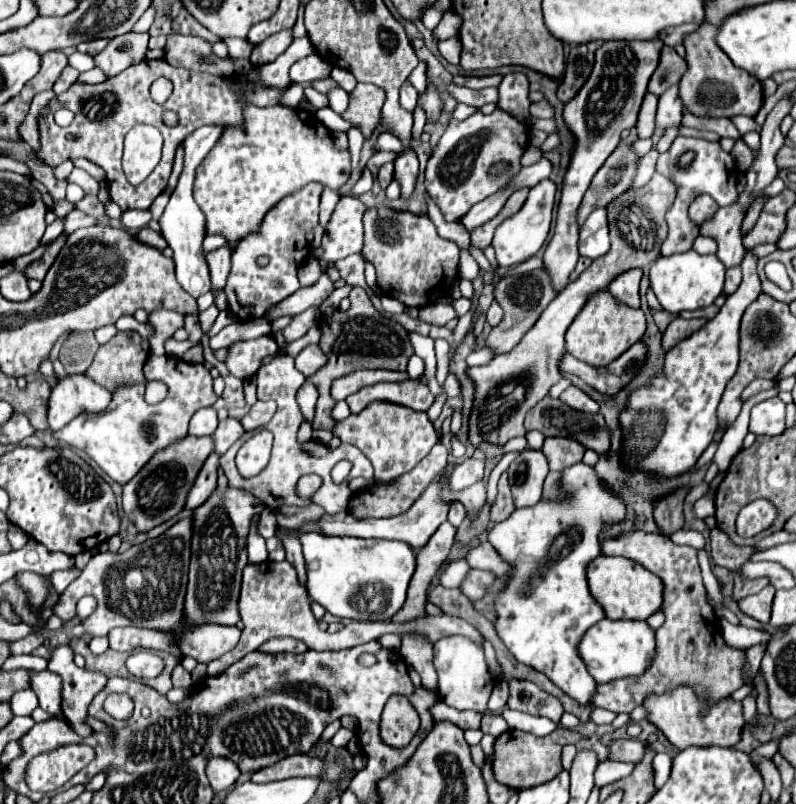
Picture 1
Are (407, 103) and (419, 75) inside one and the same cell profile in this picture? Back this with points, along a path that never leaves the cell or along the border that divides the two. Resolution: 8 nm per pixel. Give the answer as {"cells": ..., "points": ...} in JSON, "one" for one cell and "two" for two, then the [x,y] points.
{"cells":"two","points":[[408,80],[416,88],[416,91],[420,95]]}

